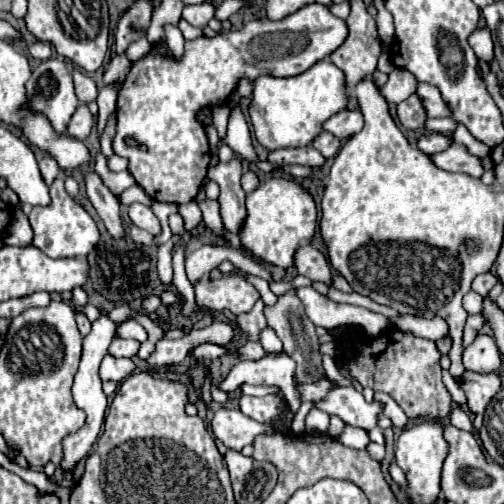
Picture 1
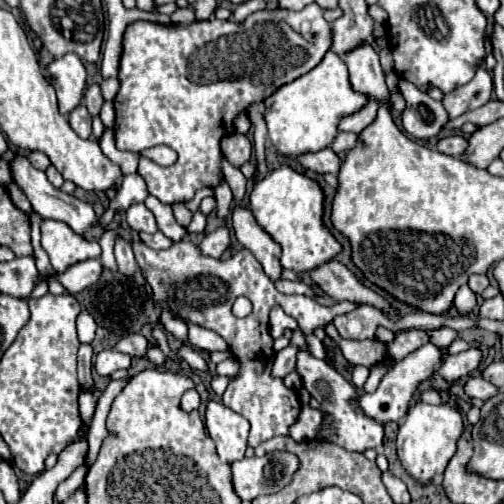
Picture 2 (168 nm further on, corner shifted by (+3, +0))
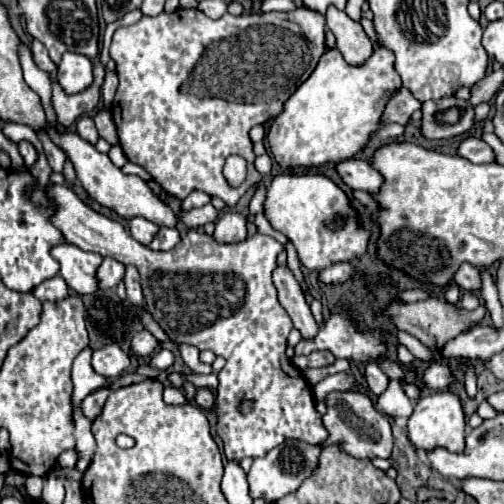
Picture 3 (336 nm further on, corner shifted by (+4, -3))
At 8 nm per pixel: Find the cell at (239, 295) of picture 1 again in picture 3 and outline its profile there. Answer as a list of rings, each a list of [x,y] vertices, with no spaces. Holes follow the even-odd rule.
[[[54,183],[48,185],[46,195],[54,207],[52,225],[62,231],[68,243],[80,247],[82,251],[116,259],[124,265],[130,263],[140,271],[146,309],[166,331],[172,343],[188,343],[198,349],[210,349],[226,359],[226,367],[218,373],[220,385],[216,389],[214,411],[218,415],[216,433],[224,441],[224,453],[228,459],[240,461],[244,457],[264,457],[270,449],[278,447],[286,439],[300,439],[310,445],[320,445],[326,439],[328,433],[322,425],[322,417],[314,409],[312,387],[302,377],[302,371],[296,369],[286,357],[286,337],[292,329],[292,319],[278,303],[276,289],[270,279],[270,273],[276,267],[276,255],[282,251],[278,241],[256,233],[240,243],[218,245],[212,237],[190,231],[172,251],[152,251],[150,247],[138,243],[118,221],[112,221],[84,205],[70,187]],[[242,399],[254,401],[254,409],[246,415],[236,409],[238,401]]]

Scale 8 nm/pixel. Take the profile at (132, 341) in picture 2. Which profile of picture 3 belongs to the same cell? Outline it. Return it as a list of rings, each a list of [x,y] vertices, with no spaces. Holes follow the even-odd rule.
[[[142,329],[140,333],[134,335],[134,339],[132,339],[132,343],[130,343],[130,349],[132,349],[132,355],[136,355],[136,357],[146,357],[146,355],[150,355],[150,353],[156,349],[156,345],[158,345],[156,337],[154,337],[150,331]]]

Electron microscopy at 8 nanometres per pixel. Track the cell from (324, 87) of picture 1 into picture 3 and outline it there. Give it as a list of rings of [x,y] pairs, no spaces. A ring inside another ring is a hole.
[[[376,47],[374,57],[370,57],[362,67],[348,65],[338,49],[326,51],[320,57],[314,73],[296,89],[296,93],[290,95],[290,99],[284,103],[284,111],[278,117],[274,117],[268,129],[268,145],[276,163],[282,169],[292,169],[292,167],[314,167],[314,165],[338,163],[350,159],[368,143],[370,133],[378,129],[384,105],[390,93],[398,87],[400,87],[400,75],[396,75],[394,69],[394,55],[386,47]]]

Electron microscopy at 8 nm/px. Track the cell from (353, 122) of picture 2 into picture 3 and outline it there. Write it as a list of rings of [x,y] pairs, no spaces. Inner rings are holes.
[[[398,87],[386,107],[384,107],[384,115],[382,115],[382,125],[388,125],[388,123],[400,123],[400,125],[406,125],[406,121],[410,119],[410,115],[414,113],[414,109],[420,109],[420,101],[414,99],[414,95],[406,89],[406,87]]]

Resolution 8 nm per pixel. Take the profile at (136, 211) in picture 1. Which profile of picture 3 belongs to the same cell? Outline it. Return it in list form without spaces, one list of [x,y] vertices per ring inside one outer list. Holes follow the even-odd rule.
[[[132,217],[128,221],[128,227],[130,227],[130,235],[142,243],[142,245],[148,245],[152,241],[152,237],[158,233],[158,227],[156,223],[144,219],[144,217]]]

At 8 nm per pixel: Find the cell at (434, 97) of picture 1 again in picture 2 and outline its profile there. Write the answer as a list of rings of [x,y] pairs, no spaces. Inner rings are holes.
[[[479,68],[473,76],[473,80],[461,88],[455,88],[451,94],[443,98],[445,110],[449,112],[451,118],[457,118],[469,110],[481,108],[485,102],[491,100],[493,92],[493,80],[487,70]]]

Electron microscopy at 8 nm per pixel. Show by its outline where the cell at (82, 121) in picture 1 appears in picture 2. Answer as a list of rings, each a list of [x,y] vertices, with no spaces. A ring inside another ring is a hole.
[[[83,104],[69,114],[69,124],[81,138],[91,138],[91,116]]]

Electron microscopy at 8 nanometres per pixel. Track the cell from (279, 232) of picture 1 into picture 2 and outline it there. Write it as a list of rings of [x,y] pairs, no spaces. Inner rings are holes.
[[[281,166],[273,170],[263,182],[255,184],[251,192],[251,212],[255,220],[281,244],[281,266],[295,272],[311,272],[321,264],[333,260],[343,246],[335,240],[335,236],[323,224],[325,210],[325,194],[319,182],[303,176],[289,166]]]

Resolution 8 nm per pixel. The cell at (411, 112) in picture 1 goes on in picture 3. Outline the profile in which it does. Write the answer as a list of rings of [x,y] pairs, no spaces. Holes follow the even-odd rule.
[[[456,97],[424,101],[420,133],[426,139],[448,139],[466,133],[472,127],[472,119],[474,109],[468,101]]]

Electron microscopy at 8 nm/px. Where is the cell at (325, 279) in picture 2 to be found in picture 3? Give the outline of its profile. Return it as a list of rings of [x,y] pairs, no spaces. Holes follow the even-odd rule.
[[[430,297],[430,299],[424,299],[424,301],[416,301],[416,303],[394,301],[394,303],[390,303],[384,309],[384,315],[396,325],[396,329],[402,329],[402,331],[414,335],[422,345],[426,345],[430,349],[432,347],[440,349],[446,341],[454,339],[460,331],[466,331],[476,321],[480,321],[484,317],[484,313],[486,313],[486,305],[484,303],[480,303],[480,307],[474,309],[474,311],[460,311],[460,309],[452,311],[452,305],[448,305],[444,299],[436,299],[436,297]]]

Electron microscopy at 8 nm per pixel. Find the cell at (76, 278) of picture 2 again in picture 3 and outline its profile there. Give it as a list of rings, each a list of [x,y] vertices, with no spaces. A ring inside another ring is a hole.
[[[104,259],[100,267],[96,269],[96,281],[100,283],[100,289],[116,287],[116,283],[124,277],[124,265],[114,259]]]

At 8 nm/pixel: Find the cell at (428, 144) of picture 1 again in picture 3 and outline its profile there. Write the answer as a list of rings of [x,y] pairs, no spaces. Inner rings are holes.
[[[466,137],[458,145],[458,155],[472,163],[492,163],[494,161],[492,149],[482,139],[476,139],[476,137]]]

